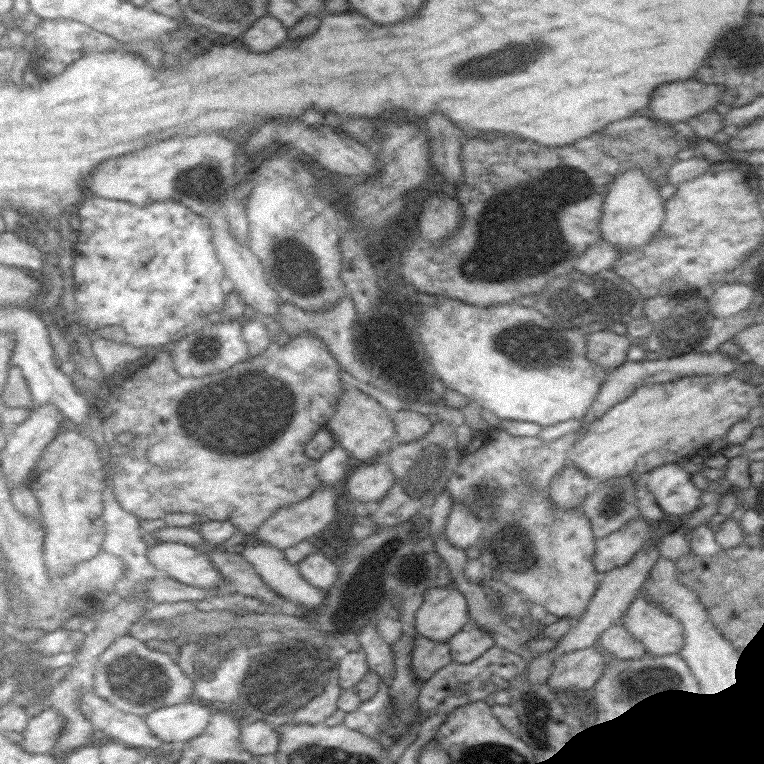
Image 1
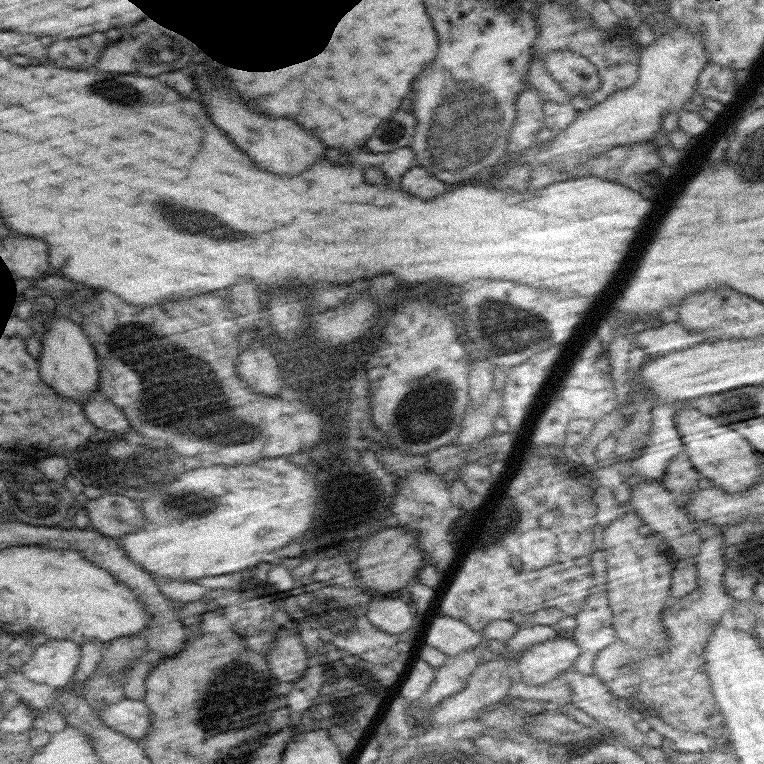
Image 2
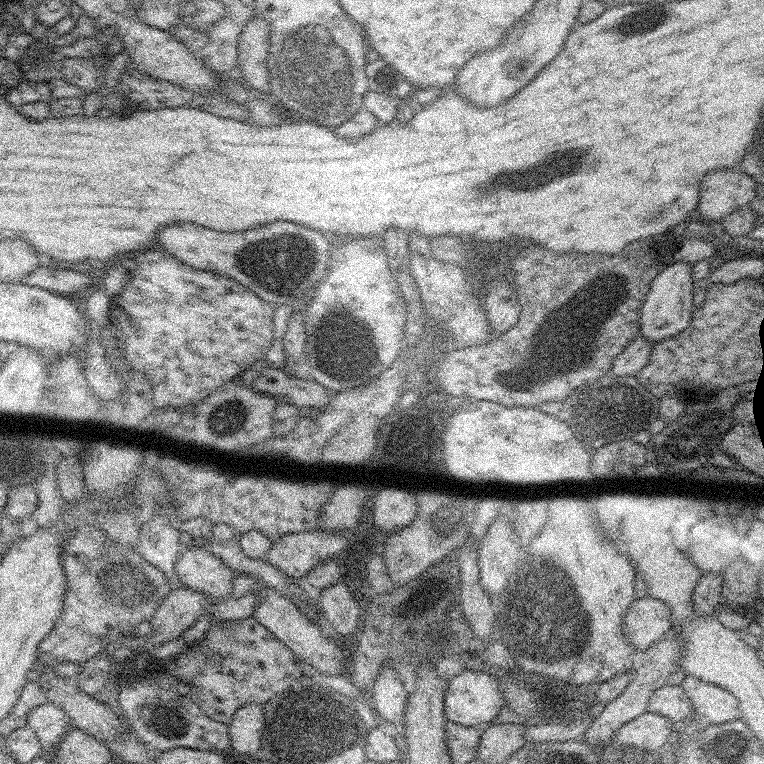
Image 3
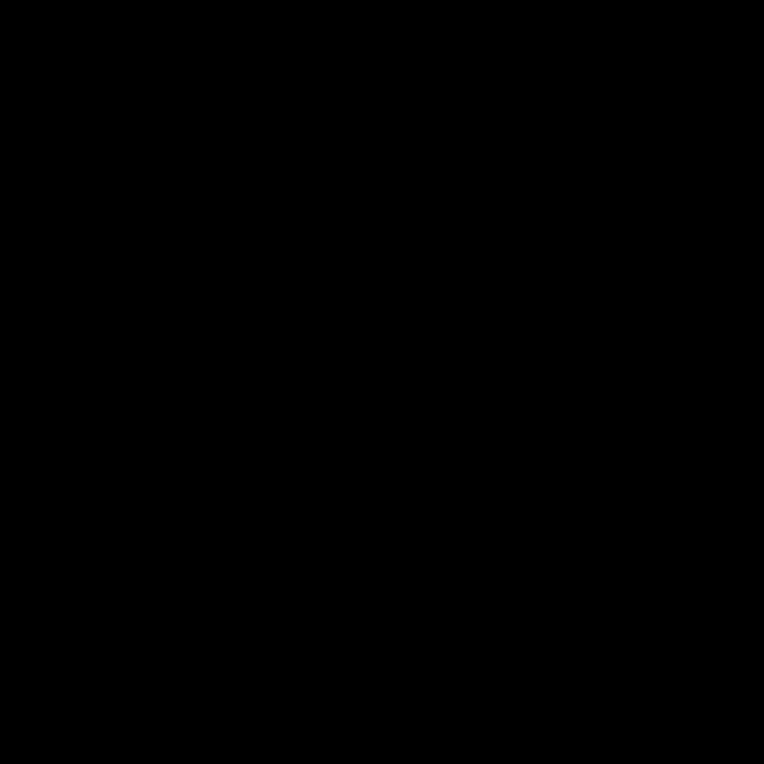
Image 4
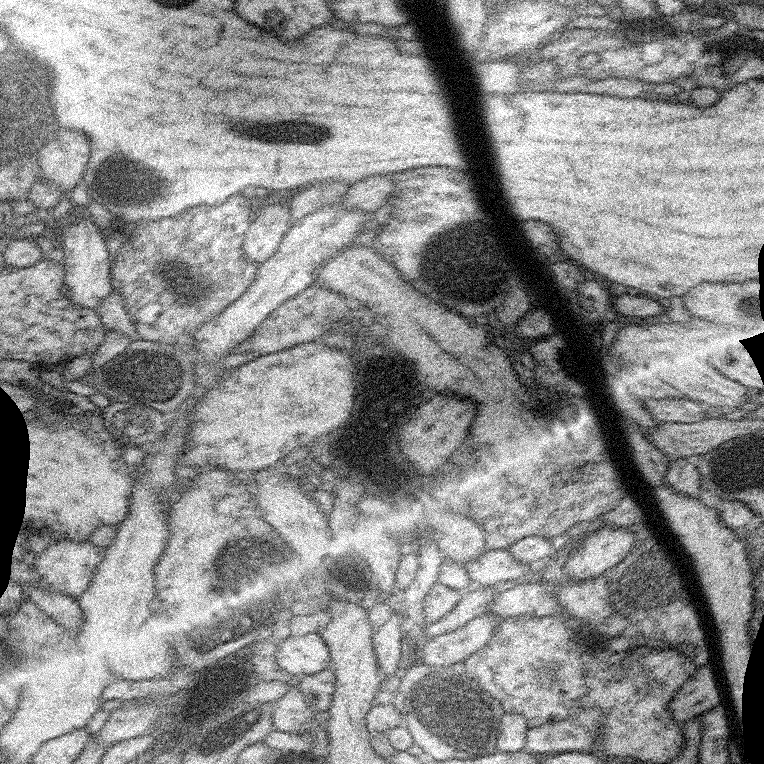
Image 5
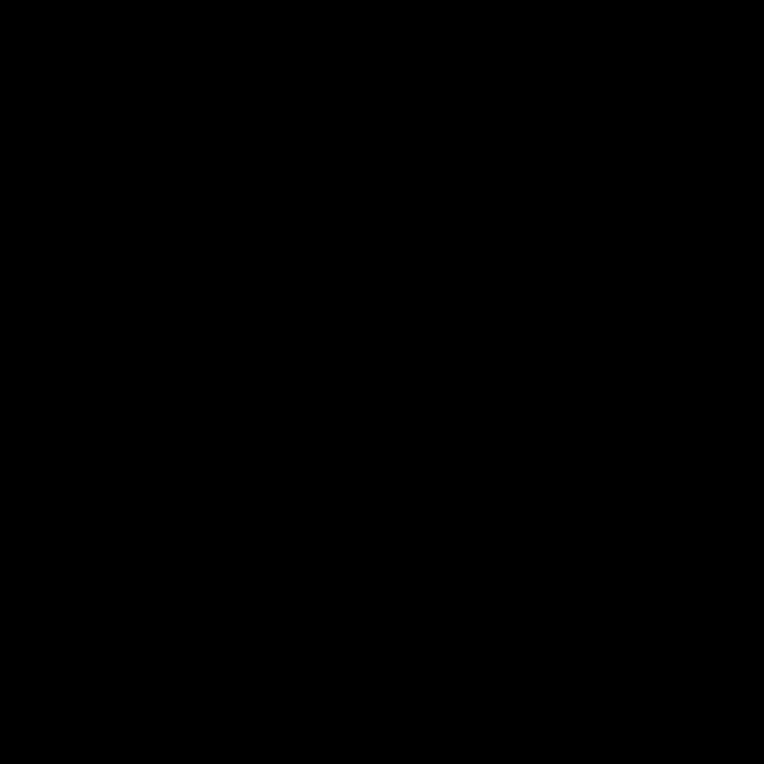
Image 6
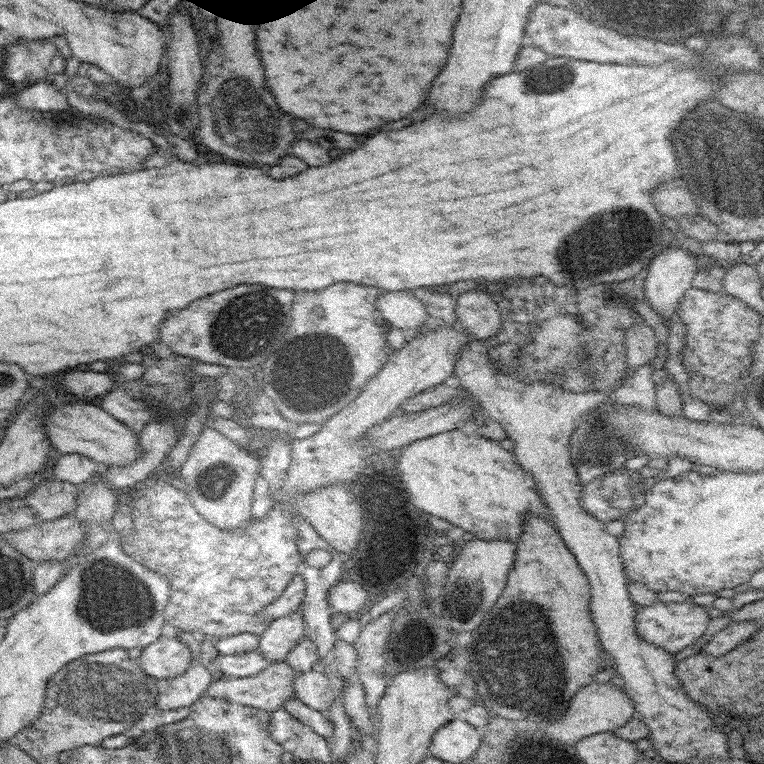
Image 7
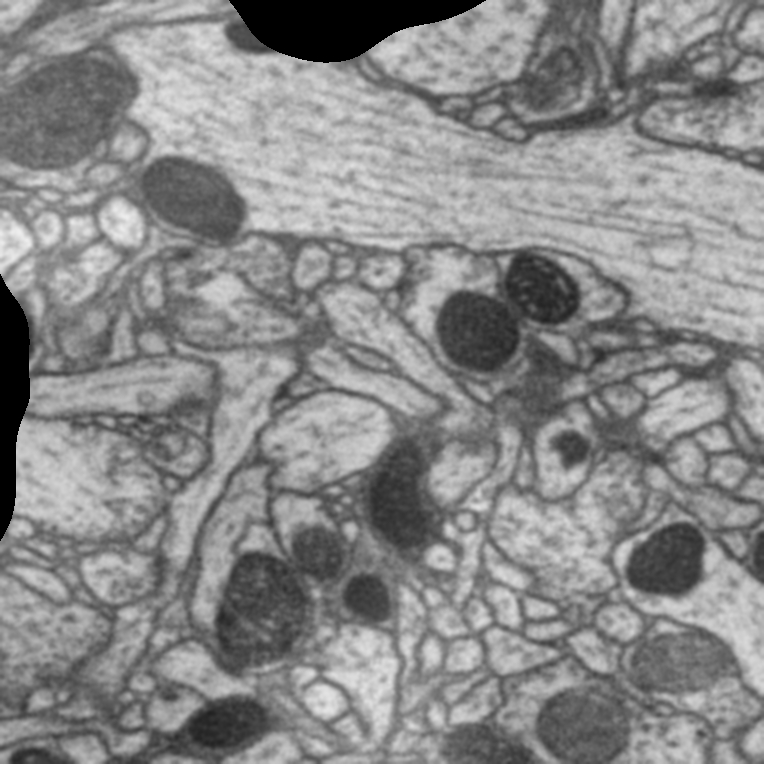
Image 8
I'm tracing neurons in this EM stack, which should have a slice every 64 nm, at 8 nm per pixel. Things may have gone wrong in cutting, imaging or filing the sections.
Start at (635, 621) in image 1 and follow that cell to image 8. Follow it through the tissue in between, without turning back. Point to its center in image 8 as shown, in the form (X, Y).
(85, 750)

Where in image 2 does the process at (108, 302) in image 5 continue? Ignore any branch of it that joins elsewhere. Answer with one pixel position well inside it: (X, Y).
(104, 416)

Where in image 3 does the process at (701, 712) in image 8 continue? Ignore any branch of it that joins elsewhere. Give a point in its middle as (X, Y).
(107, 591)

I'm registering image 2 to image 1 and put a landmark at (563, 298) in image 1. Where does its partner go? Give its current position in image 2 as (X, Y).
(150, 460)

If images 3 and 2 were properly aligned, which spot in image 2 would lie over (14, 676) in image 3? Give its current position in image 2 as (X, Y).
(748, 750)

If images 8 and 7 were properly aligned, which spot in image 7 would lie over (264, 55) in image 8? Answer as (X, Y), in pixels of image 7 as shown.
(535, 98)

